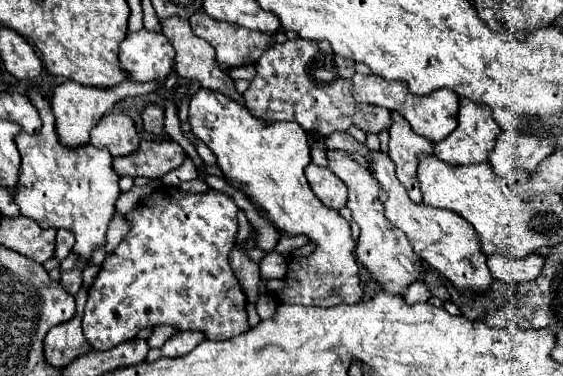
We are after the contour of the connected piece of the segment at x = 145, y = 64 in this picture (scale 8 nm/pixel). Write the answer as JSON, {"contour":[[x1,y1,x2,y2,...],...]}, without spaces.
{"contour":[[148,29,128,33,120,45,120,65,132,81,154,81,174,69,176,51,164,33]]}

